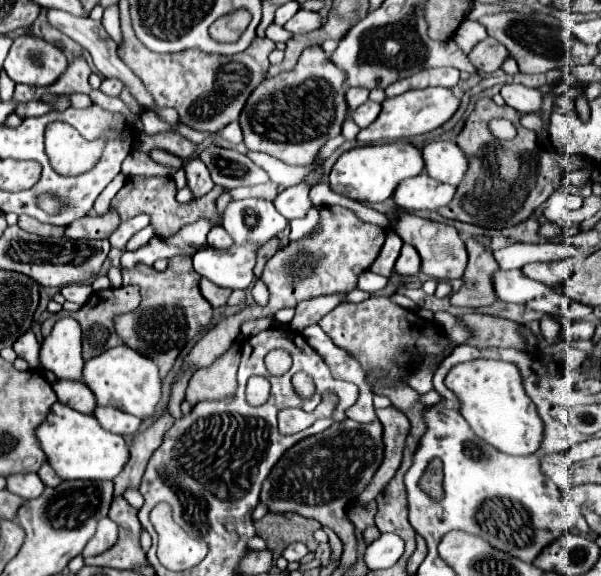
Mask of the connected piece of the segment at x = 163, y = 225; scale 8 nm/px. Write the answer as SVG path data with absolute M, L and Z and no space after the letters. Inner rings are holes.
M135 176L135 178L129 178L125 182L125 186L117 192L117 196L111 200L111 206L119 212L121 220L129 220L133 218L135 214L149 214L151 216L151 226L155 228L157 236L173 236L181 226L185 224L191 224L199 218L209 218L213 220L215 214L215 200L217 196L223 192L223 188L213 188L207 196L203 198L195 198L193 202L189 204L179 204L175 200L175 182L173 178L143 178L143 176Z

